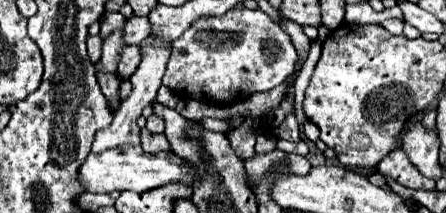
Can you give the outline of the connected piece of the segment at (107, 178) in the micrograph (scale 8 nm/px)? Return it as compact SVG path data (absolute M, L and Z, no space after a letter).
M146 38L142 44L142 62L138 70L132 74L132 94L122 100L118 110L114 112L114 120L110 126L98 130L92 150L84 164L78 170L78 182L82 182L82 188L86 192L120 192L120 190L132 190L132 192L146 192L170 182L182 182L182 184L192 184L194 176L188 172L184 160L180 160L174 152L158 152L158 154L146 154L140 146L140 128L136 124L138 116L142 110L156 98L158 88L162 86L162 76L166 70L166 62L170 58L170 46Z

